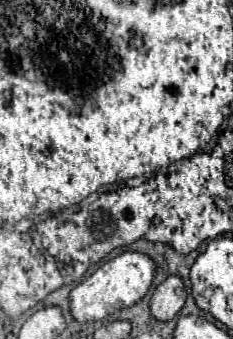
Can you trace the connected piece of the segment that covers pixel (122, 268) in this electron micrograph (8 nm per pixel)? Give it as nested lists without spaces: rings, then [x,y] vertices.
[[[121,252],[113,260],[101,264],[87,280],[71,290],[71,314],[79,322],[103,320],[115,310],[133,306],[139,302],[151,288],[155,278],[155,262],[143,252]]]

